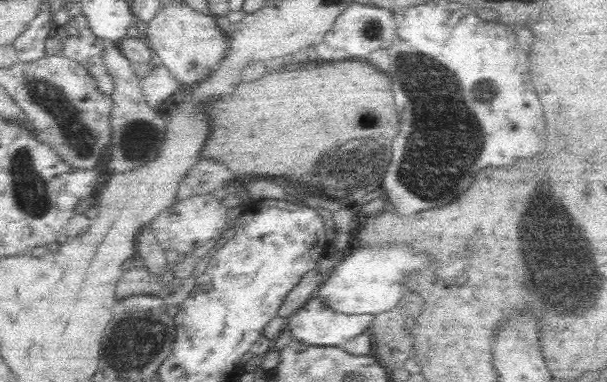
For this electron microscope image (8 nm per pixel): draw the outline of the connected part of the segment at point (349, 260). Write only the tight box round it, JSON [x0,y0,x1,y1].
[315,245,431,316]

